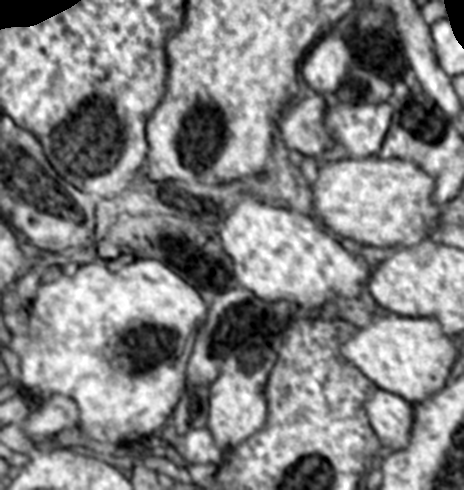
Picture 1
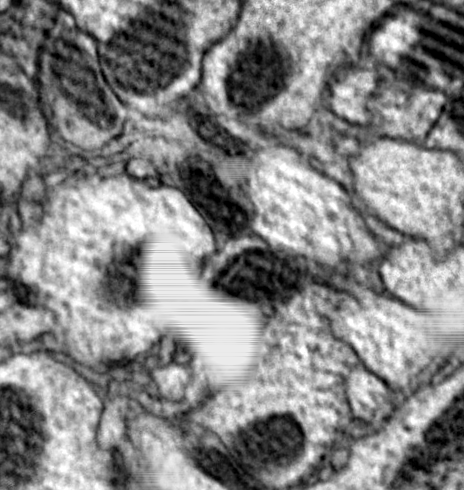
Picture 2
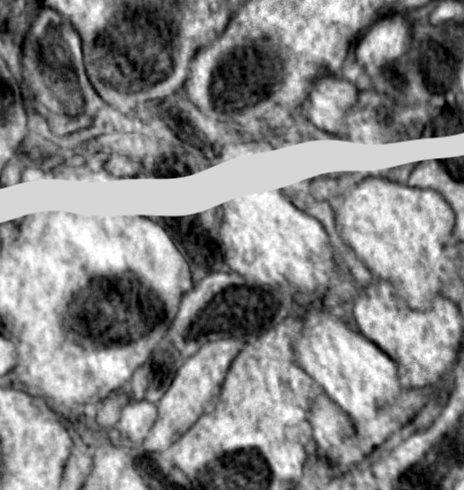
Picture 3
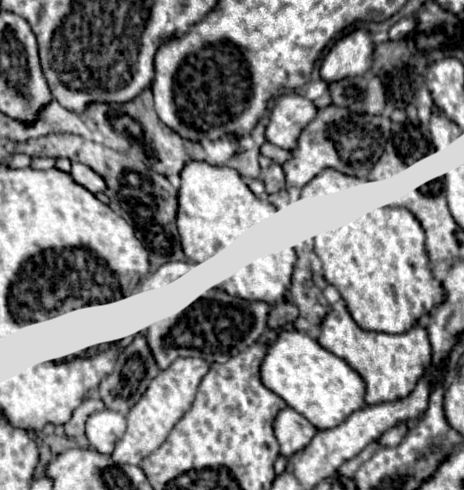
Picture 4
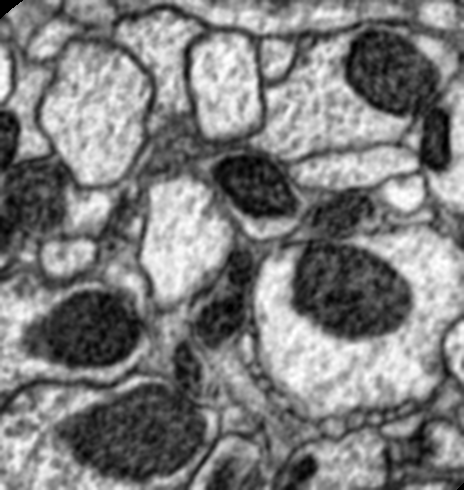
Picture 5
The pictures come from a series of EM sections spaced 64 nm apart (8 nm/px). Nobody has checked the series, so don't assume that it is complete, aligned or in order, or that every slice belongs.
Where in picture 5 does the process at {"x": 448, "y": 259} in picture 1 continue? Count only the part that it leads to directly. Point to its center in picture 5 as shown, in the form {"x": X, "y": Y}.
{"x": 160, "y": 39}

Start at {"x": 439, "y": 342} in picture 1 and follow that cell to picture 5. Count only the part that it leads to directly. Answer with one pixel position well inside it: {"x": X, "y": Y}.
{"x": 223, "y": 80}

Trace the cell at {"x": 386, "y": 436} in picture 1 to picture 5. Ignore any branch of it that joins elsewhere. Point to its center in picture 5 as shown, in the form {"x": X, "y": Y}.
{"x": 276, "y": 58}

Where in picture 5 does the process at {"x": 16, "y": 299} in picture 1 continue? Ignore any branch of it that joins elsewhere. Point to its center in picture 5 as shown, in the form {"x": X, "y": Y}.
{"x": 330, "y": 426}

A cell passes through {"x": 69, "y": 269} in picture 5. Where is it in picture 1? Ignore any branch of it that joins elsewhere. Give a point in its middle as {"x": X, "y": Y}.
{"x": 305, "y": 129}

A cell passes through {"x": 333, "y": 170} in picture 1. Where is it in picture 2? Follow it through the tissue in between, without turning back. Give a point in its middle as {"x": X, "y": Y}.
{"x": 423, "y": 193}

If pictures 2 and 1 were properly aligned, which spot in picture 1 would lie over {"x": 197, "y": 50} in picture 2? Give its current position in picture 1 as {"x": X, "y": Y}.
{"x": 139, "y": 120}

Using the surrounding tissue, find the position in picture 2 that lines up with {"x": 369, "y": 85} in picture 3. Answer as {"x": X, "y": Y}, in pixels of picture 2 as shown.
{"x": 387, "y": 71}

